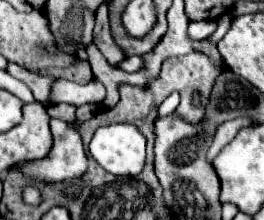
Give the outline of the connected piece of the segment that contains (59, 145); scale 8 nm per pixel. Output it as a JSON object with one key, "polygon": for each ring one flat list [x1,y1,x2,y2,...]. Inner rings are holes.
{"polygon":[[82,105,76,111,76,121,66,123,60,119,52,119,52,135,54,135,54,145,52,151,40,159,40,161,30,161,30,163,18,163,26,175,40,177,42,181,64,181,64,179,74,179,82,177,88,169,88,159,82,149,82,139,76,131,80,123,90,119,94,115,94,107]]}

